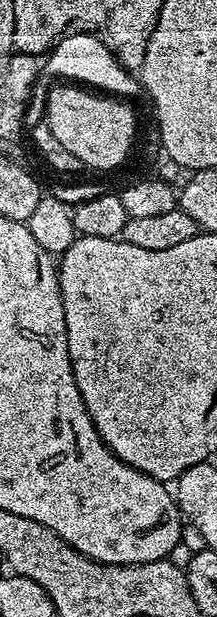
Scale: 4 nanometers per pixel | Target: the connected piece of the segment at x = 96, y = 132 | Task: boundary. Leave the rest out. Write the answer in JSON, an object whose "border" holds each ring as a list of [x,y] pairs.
{"border":[[[56,84],[50,90],[50,95],[46,98],[46,118],[44,124],[51,130],[56,140],[60,140],[60,145],[68,148],[76,160],[80,160],[83,167],[91,166],[94,170],[114,170],[130,154],[130,149],[134,146],[134,129],[138,122],[134,119],[134,110],[129,106],[129,101],[121,97],[107,97],[105,93],[95,92],[90,88],[83,88],[78,84]]]}

